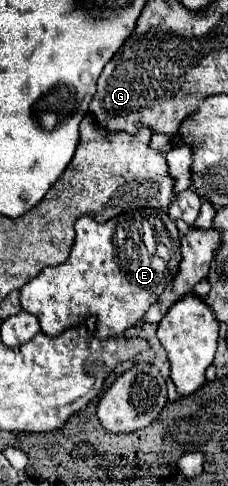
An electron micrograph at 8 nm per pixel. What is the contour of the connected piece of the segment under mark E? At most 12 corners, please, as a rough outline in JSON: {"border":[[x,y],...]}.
{"border":[[163,210],[83,216],[61,266],[21,288],[59,336],[123,336],[181,262]]}

